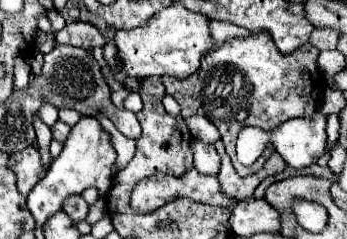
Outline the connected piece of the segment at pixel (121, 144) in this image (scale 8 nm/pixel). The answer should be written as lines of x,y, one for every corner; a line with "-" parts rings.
99,115
97,119
99,119
101,127
103,127
111,137
113,149
117,151
117,167
121,169
121,167
127,165
127,161
131,161
131,157
135,155
136,141
121,134
114,124
109,121
107,115

